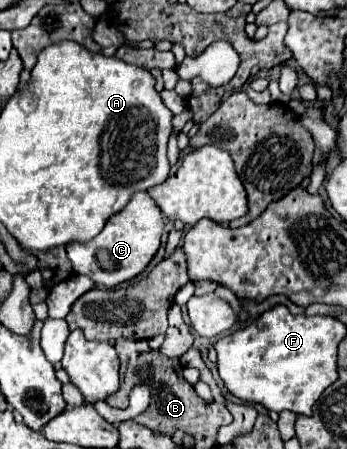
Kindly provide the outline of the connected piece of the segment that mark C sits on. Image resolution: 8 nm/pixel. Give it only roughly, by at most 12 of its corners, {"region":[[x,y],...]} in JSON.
{"region":[[133,194],[97,238],[69,242],[77,274],[113,288],[161,246],[163,214]]}

